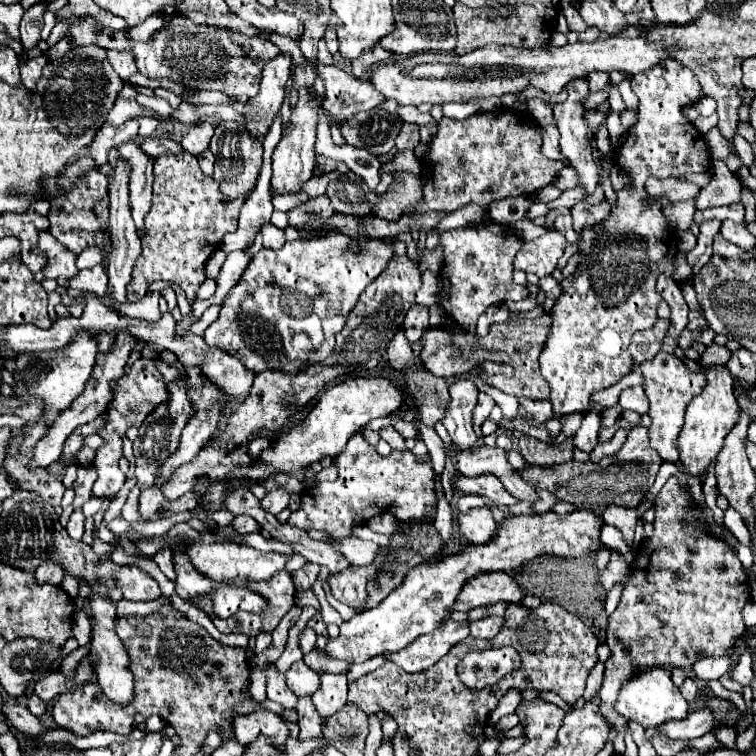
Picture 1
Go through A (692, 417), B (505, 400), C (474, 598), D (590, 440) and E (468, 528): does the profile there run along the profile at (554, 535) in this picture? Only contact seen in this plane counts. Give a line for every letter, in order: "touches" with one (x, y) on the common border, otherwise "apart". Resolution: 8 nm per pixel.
A: apart
B: apart
C: touches (472, 578)
D: apart
E: touches (488, 540)

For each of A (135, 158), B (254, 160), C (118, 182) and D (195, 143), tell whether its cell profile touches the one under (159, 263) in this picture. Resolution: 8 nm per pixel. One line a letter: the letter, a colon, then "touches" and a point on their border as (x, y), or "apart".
A: touches (151, 199)
B: touches (221, 191)
C: touches (133, 269)
D: touches (190, 153)

